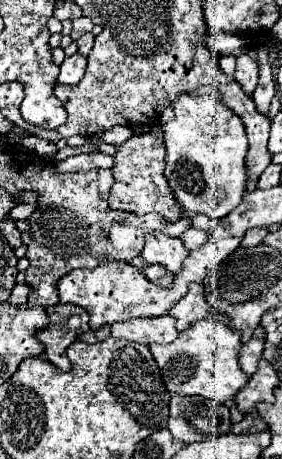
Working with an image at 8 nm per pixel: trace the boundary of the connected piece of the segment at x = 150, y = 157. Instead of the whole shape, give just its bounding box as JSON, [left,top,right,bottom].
[108,132,184,222]

